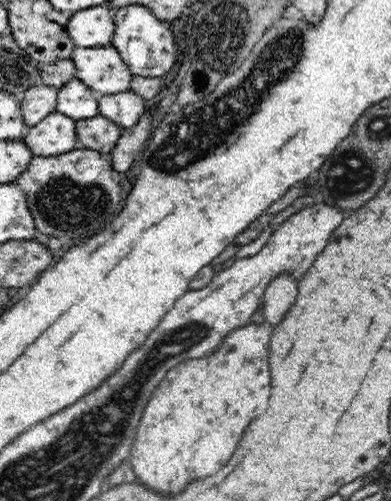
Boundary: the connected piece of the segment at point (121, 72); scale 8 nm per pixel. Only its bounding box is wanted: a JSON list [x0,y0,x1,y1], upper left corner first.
[71,45,132,96]

